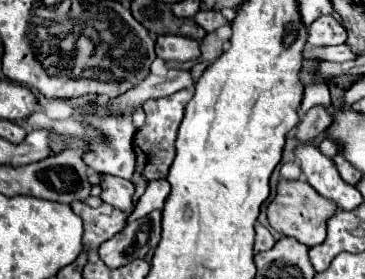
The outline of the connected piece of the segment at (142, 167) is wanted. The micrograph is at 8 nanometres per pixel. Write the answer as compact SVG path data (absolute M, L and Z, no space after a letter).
M180 90L172 96L166 98L156 98L156 100L146 100L144 102L144 112L146 112L146 122L142 128L136 130L136 138L132 142L132 150L136 154L136 176L132 176L132 182L136 186L136 200L144 194L148 182L166 178L168 168L174 160L174 142L176 142L176 128L180 126L184 118L184 108L188 100L194 96L192 90Z

